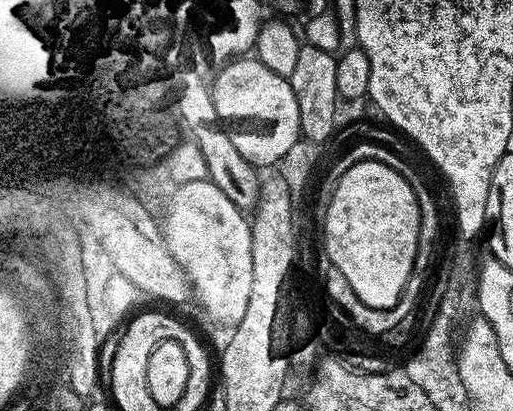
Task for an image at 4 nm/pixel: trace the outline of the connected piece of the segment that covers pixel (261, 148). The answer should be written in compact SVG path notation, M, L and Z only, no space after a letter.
M241 56L228 64L222 65L217 74L217 79L211 82L211 91L214 106L217 109L218 119L229 122L242 122L237 131L232 131L235 148L239 150L246 160L257 168L263 166L276 167L283 156L287 155L291 146L301 137L301 121L299 120L299 100L295 100L295 92L291 88L288 78L271 72L262 62L253 56Z

